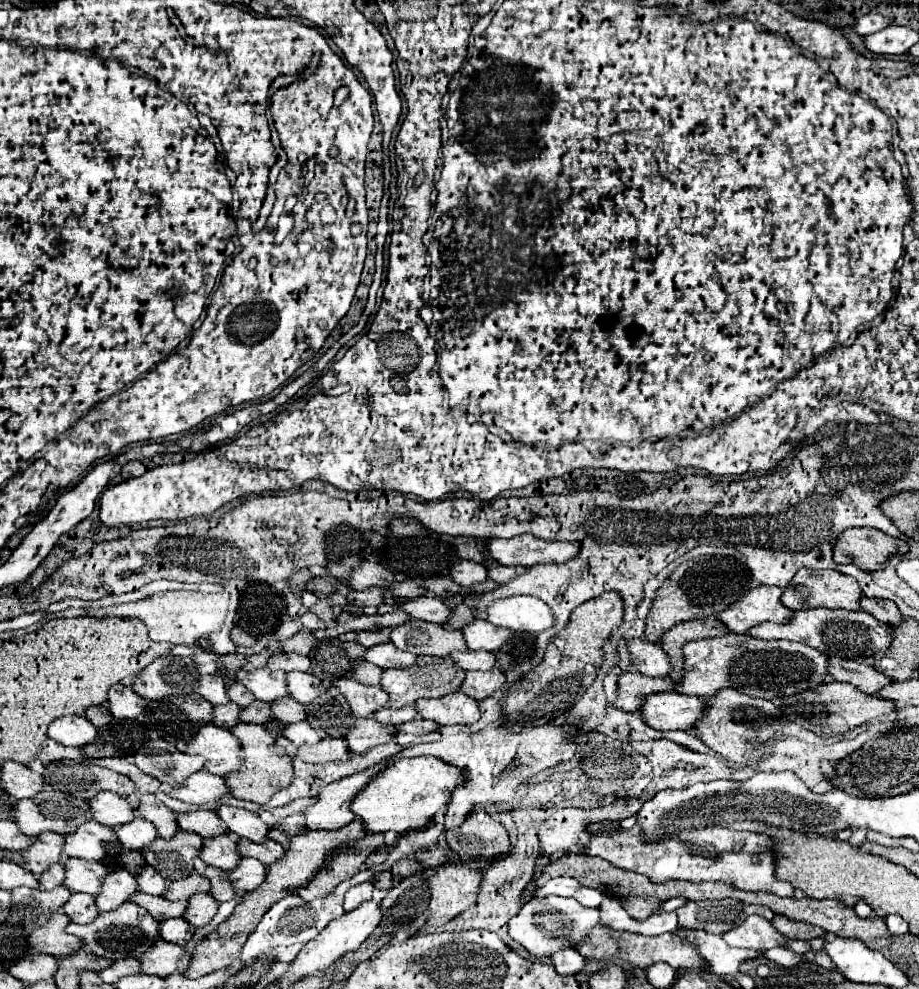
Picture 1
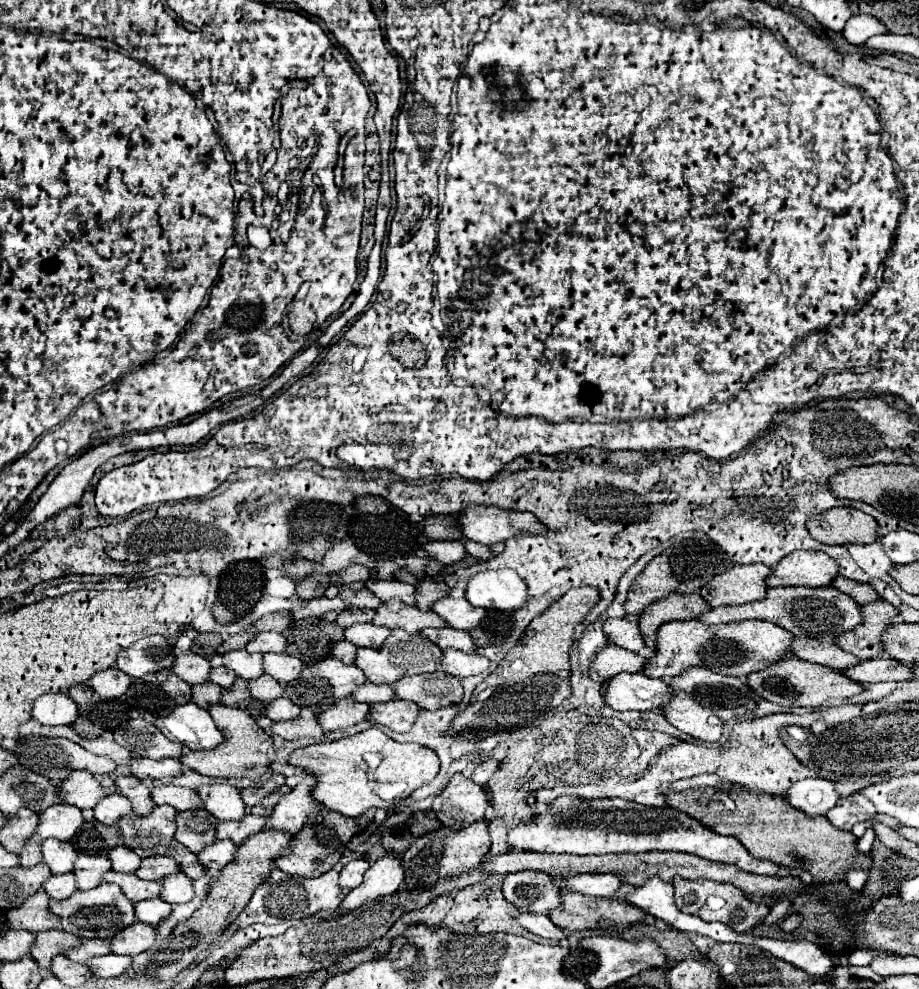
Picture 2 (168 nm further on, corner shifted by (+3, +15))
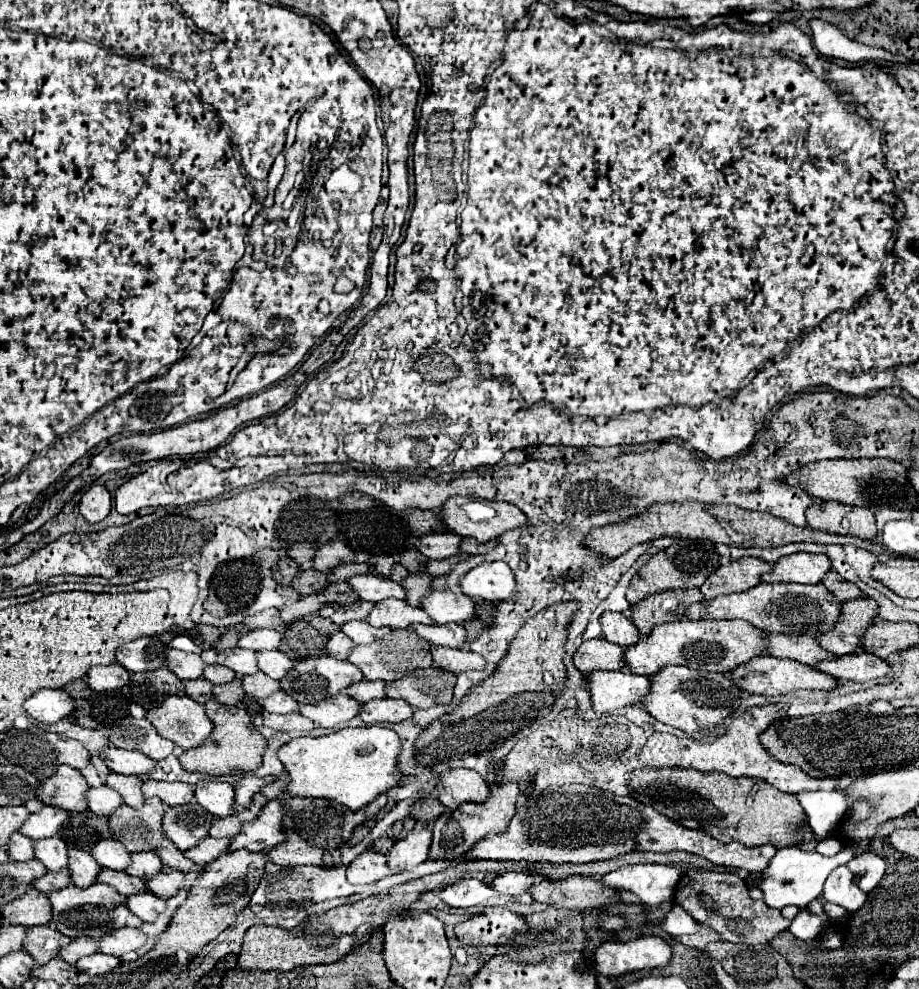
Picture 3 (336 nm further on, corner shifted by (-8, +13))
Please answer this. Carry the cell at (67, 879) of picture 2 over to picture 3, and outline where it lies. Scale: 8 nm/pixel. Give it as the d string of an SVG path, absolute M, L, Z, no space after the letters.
M63 868L63 870L57 870L57 872L47 872L45 876L37 878L33 882L33 888L37 888L39 892L47 894L51 890L59 890L63 886L69 886L71 884L71 878L69 878L69 870Z

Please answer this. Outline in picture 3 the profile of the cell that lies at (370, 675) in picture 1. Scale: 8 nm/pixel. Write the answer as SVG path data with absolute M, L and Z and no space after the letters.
M335 632L331 636L331 640L327 640L327 654L331 654L333 658L347 658L347 652L351 650L351 646L355 646L343 632Z

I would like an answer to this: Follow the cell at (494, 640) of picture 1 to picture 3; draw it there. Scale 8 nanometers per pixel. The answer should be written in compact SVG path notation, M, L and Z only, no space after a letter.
M429 590L421 598L421 608L431 616L435 624L463 624L475 612L475 602L463 592Z

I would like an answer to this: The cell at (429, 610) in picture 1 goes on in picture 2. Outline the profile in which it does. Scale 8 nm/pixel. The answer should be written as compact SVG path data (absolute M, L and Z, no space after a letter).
M368 580L366 582L366 588L370 592L374 592L382 602L388 602L392 598L398 598L402 600L404 604L416 604L416 586L410 586L406 582L400 582L400 580L390 580L390 582L384 582L384 580Z

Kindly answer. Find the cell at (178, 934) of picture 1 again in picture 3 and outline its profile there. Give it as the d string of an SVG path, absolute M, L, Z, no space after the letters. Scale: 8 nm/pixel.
M145 892L145 894L133 894L131 898L125 898L127 902L127 908L137 916L141 918L143 922L153 922L157 918L157 914L165 908L165 900L151 894L151 892Z

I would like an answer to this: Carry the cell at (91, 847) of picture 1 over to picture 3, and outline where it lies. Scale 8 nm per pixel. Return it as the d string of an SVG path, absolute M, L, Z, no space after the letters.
M43 806L39 812L33 812L31 818L27 818L27 822L23 822L23 826L19 828L19 832L25 834L25 836L29 836L31 840L57 836L59 828L63 826L63 822L67 818L69 818L69 812L65 812L61 808Z

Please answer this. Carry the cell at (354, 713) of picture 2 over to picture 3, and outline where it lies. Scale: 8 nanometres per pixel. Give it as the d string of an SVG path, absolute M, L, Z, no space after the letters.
M337 694L331 696L319 704L301 704L299 706L299 714L303 714L305 718L313 720L317 726L329 728L335 726L337 722L347 722L351 718L355 718L361 710L361 704L345 694Z

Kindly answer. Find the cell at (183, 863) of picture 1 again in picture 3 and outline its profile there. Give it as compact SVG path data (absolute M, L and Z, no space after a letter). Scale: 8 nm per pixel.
M147 798L139 810L123 804L109 816L111 834L129 852L155 850L155 846L165 838L161 828L165 810L167 806L159 798Z

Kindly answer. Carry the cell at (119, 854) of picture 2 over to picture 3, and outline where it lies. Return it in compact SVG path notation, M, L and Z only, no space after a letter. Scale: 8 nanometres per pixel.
M107 838L107 840L99 840L93 848L91 848L91 856L105 868L111 870L125 870L127 864L131 862L131 854L123 848L123 844L119 840Z

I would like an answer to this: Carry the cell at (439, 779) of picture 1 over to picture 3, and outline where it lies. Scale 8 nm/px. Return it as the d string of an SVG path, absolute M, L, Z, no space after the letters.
M343 728L327 736L293 738L277 750L277 756L289 774L289 784L285 788L289 794L327 798L349 810L359 810L395 784L411 780L397 772L399 746L399 736L389 728Z

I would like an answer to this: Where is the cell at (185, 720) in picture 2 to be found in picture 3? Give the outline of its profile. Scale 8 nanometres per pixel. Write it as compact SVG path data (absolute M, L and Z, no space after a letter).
M167 696L159 706L147 710L145 718L157 728L161 738L171 740L175 746L179 746L183 750L189 750L193 746L203 744L209 738L209 734L213 732L213 724L207 718L205 708L199 702L191 700L189 696Z

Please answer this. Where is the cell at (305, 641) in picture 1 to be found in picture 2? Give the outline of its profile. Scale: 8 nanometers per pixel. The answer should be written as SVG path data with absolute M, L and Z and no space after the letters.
M276 612L276 614L270 614L270 616L264 616L256 622L256 628L258 630L274 630L274 632L284 632L286 628L290 628L292 624L292 616L288 612Z

